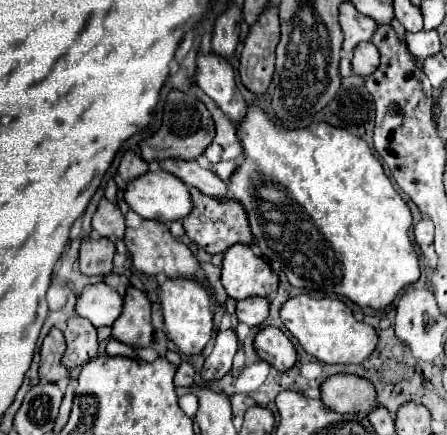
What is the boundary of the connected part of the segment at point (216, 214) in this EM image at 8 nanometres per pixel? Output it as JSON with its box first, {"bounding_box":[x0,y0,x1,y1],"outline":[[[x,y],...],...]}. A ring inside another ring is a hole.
{"bounding_box":[182,188,254,254],"outline":[[[188,188],[188,190],[190,190],[194,206],[192,206],[192,212],[182,220],[182,224],[184,224],[184,230],[192,242],[200,244],[210,254],[226,252],[232,244],[252,244],[254,236],[250,232],[246,212],[236,200],[232,200],[232,198],[226,202],[212,200],[212,196],[204,196],[196,188]]]}

